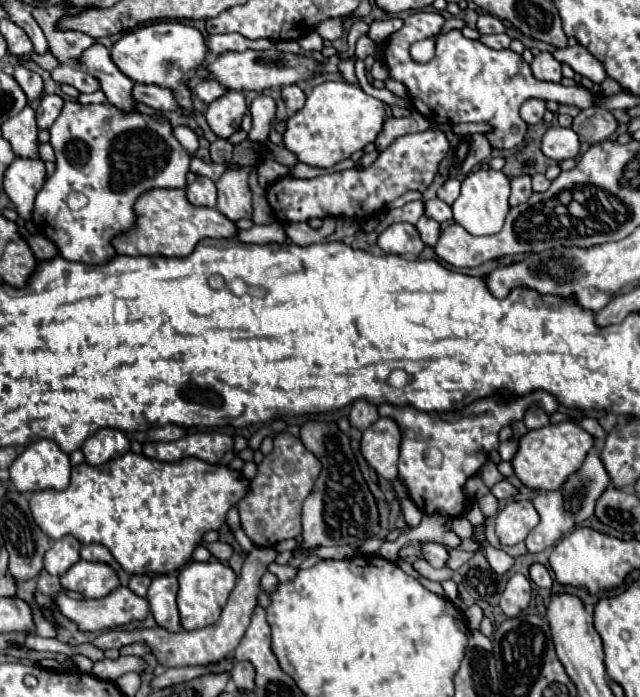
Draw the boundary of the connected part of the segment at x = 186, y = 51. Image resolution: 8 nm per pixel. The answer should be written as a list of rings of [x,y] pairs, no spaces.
[[[154,22],[154,24],[140,26],[124,34],[110,50],[114,64],[130,80],[140,84],[160,84],[162,88],[168,88],[176,96],[176,102],[180,104],[184,116],[196,116],[196,110],[192,108],[186,74],[198,70],[200,64],[204,64],[206,54],[208,54],[208,46],[202,32],[194,26],[186,26],[180,22]]]

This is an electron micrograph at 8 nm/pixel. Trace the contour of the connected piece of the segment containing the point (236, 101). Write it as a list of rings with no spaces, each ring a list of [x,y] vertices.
[[[226,92],[222,98],[210,104],[208,112],[204,114],[208,126],[218,138],[228,140],[234,132],[240,130],[242,118],[246,114],[246,102],[240,92]]]

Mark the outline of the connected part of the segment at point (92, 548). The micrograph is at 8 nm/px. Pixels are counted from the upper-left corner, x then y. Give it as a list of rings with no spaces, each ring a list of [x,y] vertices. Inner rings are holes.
[[[84,544],[80,550],[80,556],[84,560],[92,560],[92,562],[106,562],[106,564],[114,564],[114,556],[110,554],[110,550],[102,544]]]

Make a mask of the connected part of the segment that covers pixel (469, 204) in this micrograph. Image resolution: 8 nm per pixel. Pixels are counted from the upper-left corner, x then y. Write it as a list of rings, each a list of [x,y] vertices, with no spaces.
[[[496,170],[470,172],[462,182],[462,192],[460,192],[458,200],[452,204],[454,220],[466,232],[470,232],[474,236],[496,234],[504,226],[506,214],[510,210],[508,196],[510,196],[510,180],[508,180],[508,176],[504,172],[496,172]]]

